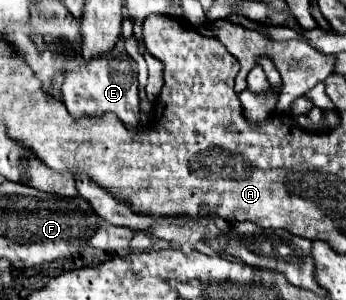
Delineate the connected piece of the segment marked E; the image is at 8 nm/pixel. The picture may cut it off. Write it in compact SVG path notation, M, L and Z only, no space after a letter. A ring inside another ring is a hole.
M65 50L65 56L67 56L65 64L67 78L61 92L71 116L83 118L83 116L115 114L129 132L137 134L143 130L139 96L137 96L137 64L129 56L113 52L109 58L103 56L103 60L97 60L95 64L83 64L69 50Z

